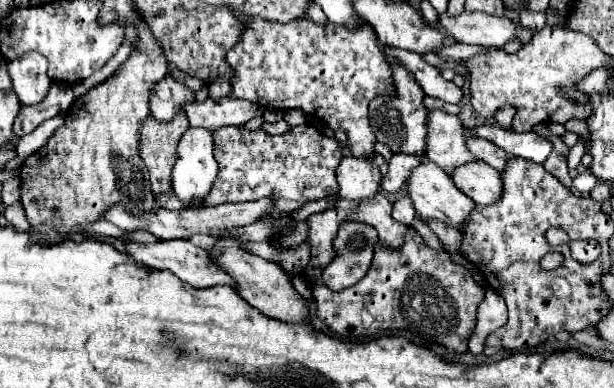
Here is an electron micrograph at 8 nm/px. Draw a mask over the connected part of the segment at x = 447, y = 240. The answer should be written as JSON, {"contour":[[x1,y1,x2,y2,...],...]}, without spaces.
{"contour":[[427,220,427,226,429,226,431,232,449,248,449,252,459,254,459,252,457,252,457,244,461,244,461,232,457,232,455,228,443,224,441,220]]}

